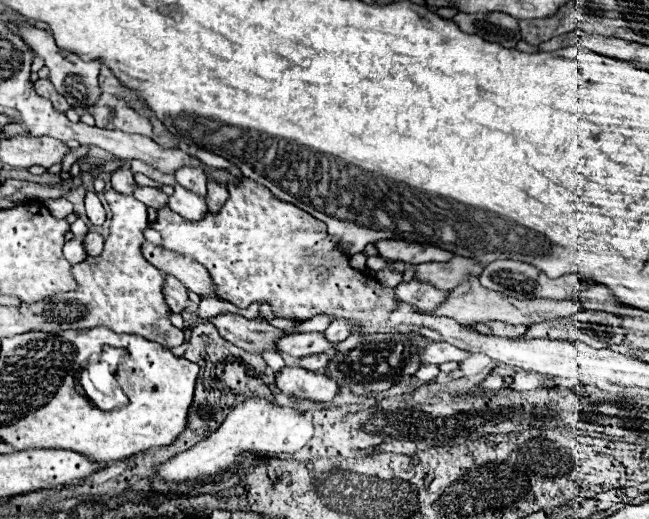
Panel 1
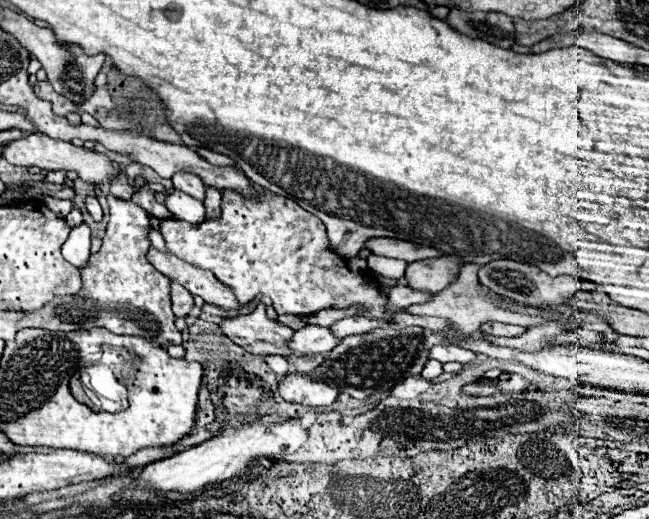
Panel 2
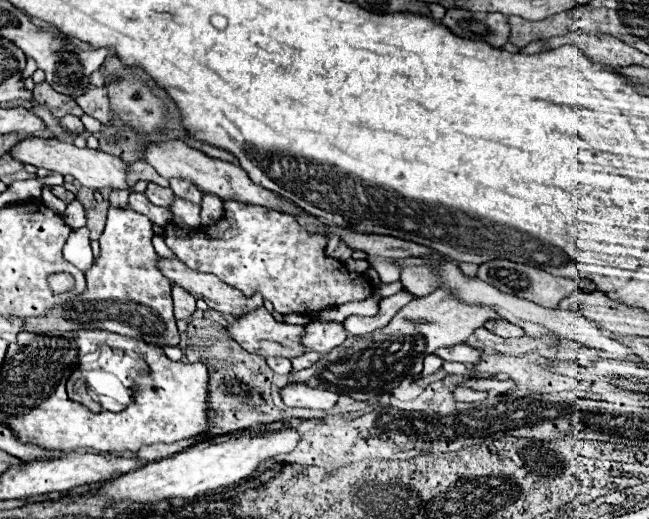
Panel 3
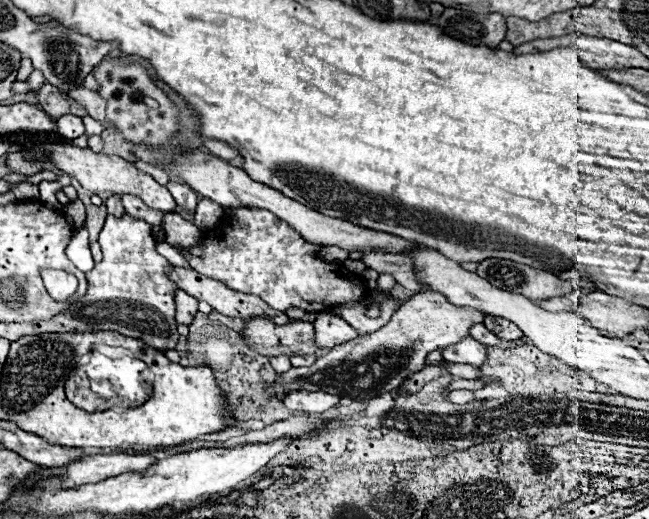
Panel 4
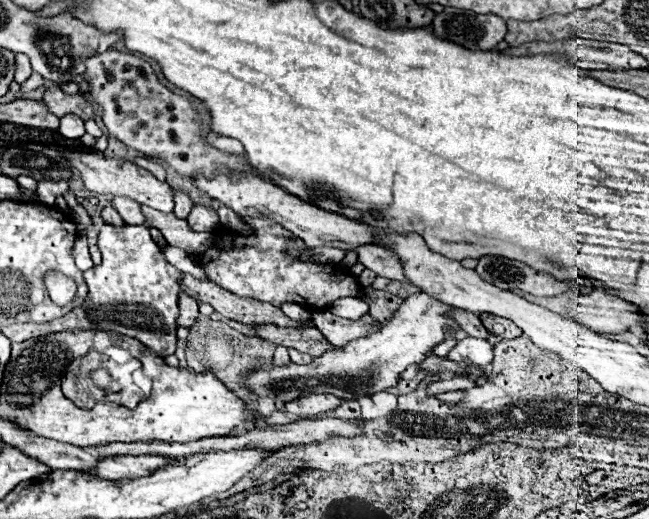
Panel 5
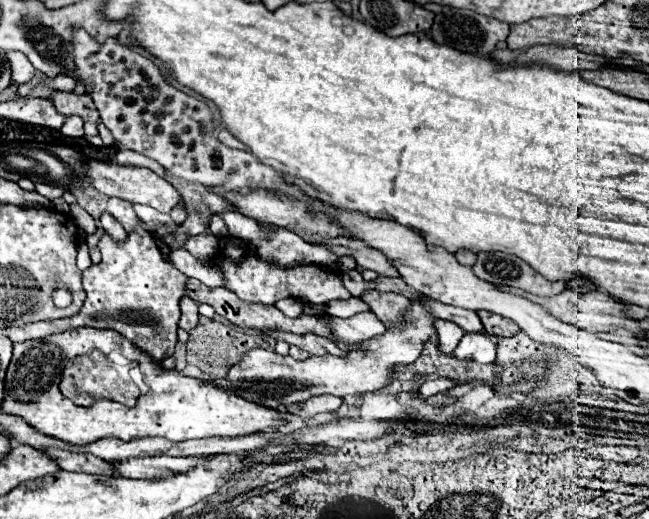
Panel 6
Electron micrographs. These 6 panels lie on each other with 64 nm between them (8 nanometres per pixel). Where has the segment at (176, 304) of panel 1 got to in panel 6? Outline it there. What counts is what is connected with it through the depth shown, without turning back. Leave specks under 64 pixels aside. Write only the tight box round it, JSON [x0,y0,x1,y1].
[180,296,198,330]

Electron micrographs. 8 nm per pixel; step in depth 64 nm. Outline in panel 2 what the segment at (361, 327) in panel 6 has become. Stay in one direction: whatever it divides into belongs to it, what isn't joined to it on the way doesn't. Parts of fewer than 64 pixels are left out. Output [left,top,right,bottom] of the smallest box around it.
[290,326,342,354]

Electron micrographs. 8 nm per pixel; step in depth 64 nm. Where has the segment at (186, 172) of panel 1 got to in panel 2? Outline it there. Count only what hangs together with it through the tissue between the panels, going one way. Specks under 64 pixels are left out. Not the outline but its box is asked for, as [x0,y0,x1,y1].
[172,174,204,200]

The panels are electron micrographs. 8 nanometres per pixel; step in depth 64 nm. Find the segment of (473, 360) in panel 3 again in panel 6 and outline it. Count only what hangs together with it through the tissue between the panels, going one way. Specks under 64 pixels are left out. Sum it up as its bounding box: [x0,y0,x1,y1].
[454,332,496,364]

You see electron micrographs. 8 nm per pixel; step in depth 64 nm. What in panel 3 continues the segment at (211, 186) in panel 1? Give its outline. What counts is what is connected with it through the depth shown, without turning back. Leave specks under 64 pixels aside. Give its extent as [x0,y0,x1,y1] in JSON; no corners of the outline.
[200,194,222,226]

